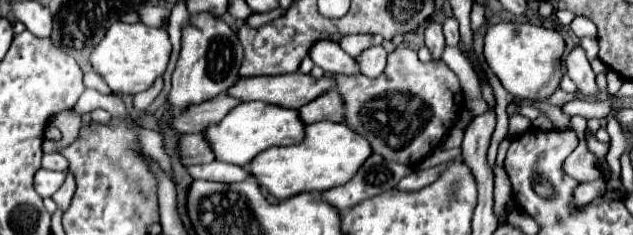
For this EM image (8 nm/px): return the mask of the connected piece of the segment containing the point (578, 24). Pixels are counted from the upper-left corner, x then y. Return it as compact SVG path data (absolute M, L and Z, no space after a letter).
M576 16L574 18L574 22L570 24L570 30L578 36L578 38L596 38L596 34L598 34L598 30L596 30L596 26L592 24L592 20L588 20L588 18L584 18L584 16Z

